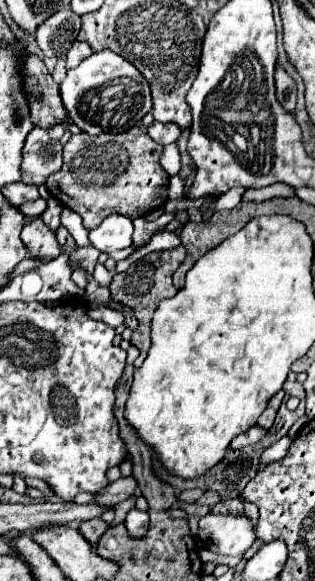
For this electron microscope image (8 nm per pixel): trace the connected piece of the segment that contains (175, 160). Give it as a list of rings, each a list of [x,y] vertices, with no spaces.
[[[175,142],[165,146],[165,152],[161,156],[161,166],[163,166],[163,170],[167,170],[173,176],[181,170],[181,154],[179,154],[179,146]]]

